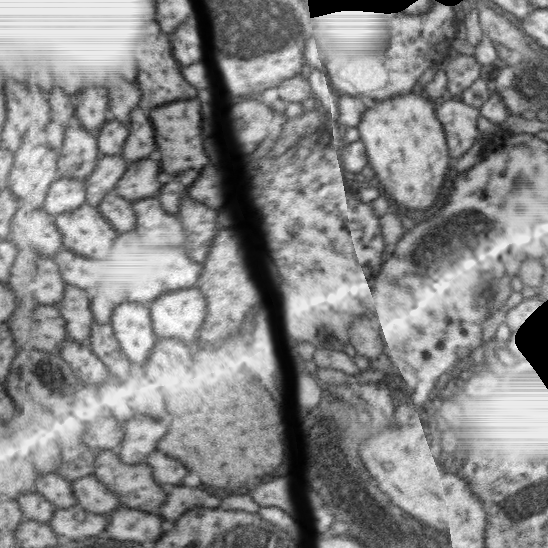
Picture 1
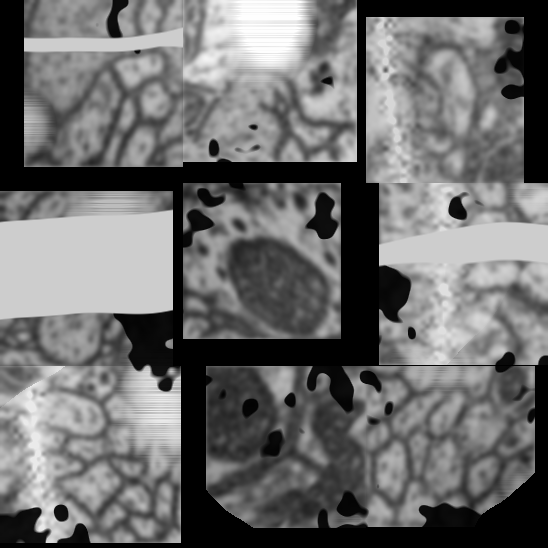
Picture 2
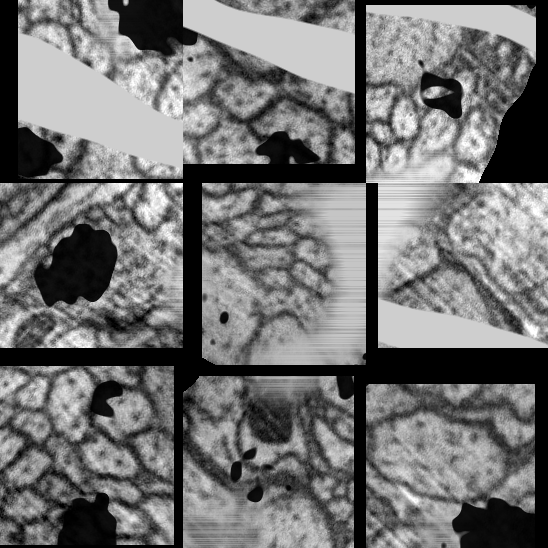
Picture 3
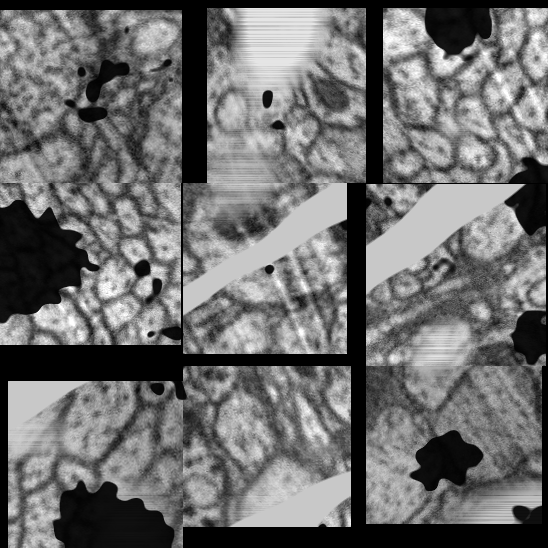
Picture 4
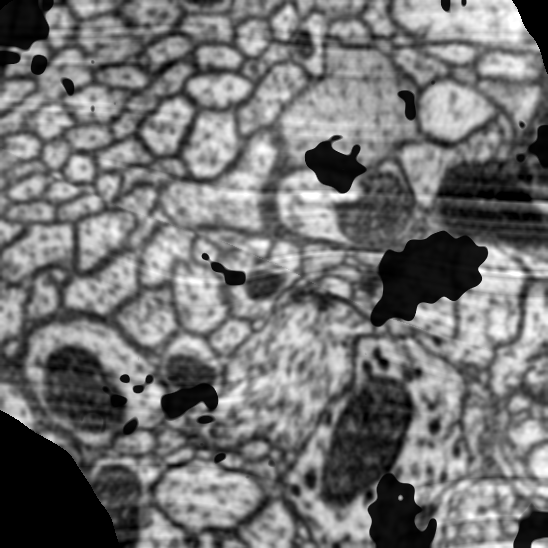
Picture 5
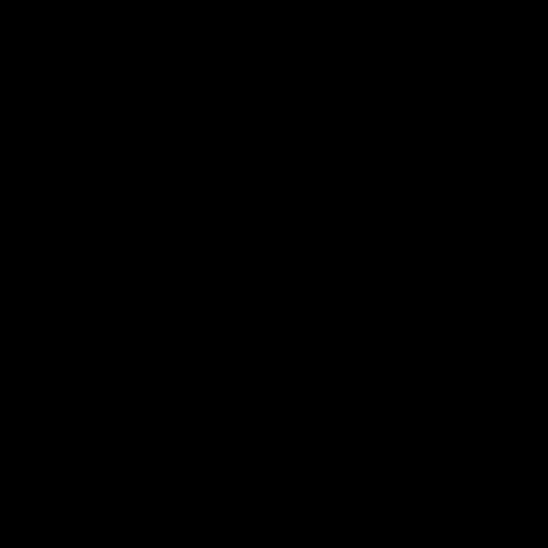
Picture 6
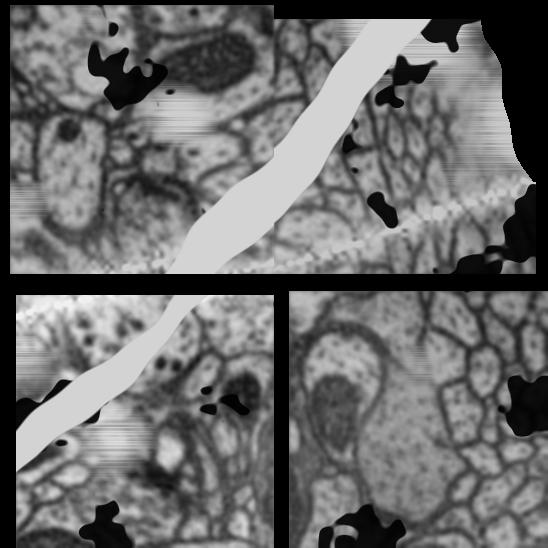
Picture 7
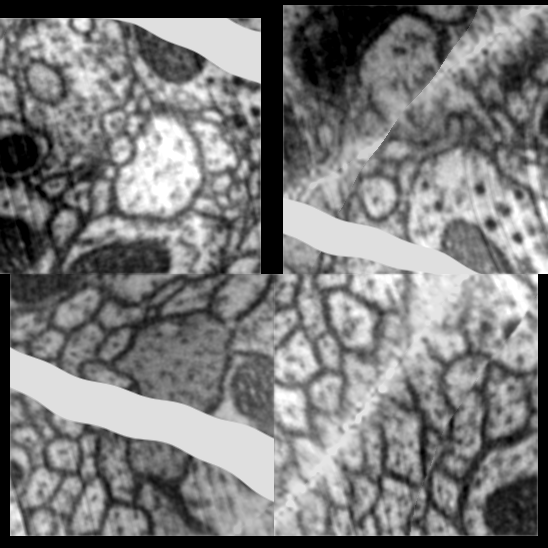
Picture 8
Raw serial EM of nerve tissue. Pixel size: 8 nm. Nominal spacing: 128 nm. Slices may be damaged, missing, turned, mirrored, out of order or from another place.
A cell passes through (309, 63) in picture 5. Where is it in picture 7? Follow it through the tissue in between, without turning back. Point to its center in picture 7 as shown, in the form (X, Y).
(482, 456)

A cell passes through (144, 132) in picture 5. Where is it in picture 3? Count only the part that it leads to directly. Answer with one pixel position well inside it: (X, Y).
(72, 391)

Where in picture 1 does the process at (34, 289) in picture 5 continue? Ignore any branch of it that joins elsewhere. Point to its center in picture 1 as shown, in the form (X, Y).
(189, 46)

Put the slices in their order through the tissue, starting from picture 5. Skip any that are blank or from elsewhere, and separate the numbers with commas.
5, 8, 2, 1, 7, 4, 3

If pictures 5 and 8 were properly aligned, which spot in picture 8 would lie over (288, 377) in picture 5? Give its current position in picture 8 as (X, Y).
(83, 77)

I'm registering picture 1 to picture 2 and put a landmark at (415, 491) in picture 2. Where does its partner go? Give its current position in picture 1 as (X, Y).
(43, 231)

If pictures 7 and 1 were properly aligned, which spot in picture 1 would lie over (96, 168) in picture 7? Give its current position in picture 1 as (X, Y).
(382, 171)

